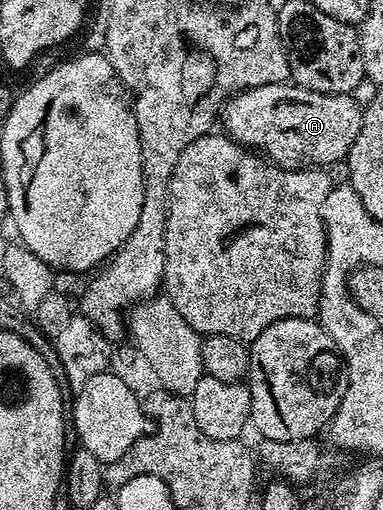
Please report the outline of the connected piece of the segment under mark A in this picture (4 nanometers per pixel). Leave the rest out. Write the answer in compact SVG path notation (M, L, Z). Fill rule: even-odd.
M287 83L277 85L261 85L257 89L240 91L232 95L223 105L221 127L228 137L242 147L249 147L256 153L262 153L271 162L290 171L304 169L326 169L331 164L347 158L353 141L357 141L357 133L361 133L363 108L358 107L350 95L330 95L316 91L300 90L296 99L287 99Z

